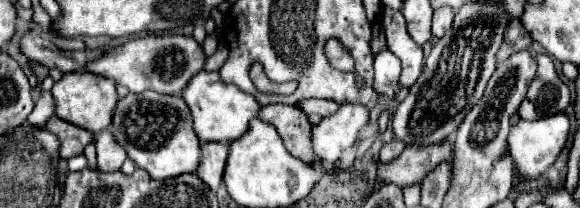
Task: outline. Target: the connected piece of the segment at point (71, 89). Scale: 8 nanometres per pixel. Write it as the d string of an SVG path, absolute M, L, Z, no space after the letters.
M68 72L62 76L60 82L52 86L54 96L54 114L58 118L64 118L64 122L72 122L74 126L80 126L88 132L102 132L112 122L112 110L118 102L116 84L110 78L104 78L100 74L92 72Z

